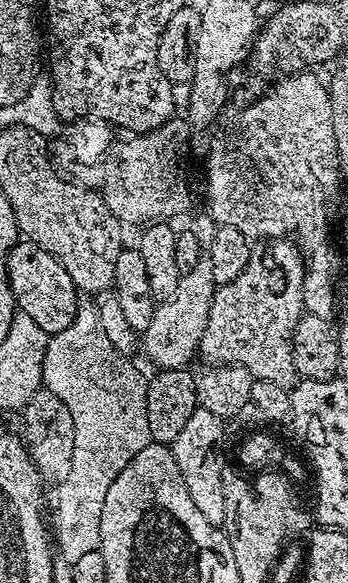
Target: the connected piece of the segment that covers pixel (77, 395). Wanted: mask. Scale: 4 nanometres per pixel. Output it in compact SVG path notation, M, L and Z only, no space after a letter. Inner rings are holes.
M78 309L75 317L71 321L71 325L67 325L67 329L63 329L59 334L52 336L49 344L45 347L45 360L43 361L43 373L41 374L44 386L51 393L55 393L55 397L59 397L59 401L63 401L63 405L67 405L67 409L71 409L71 421L75 425L75 453L71 457L71 473L67 473L67 477L62 483L56 484L55 491L57 491L57 500L53 503L53 519L51 515L52 526L53 523L57 526L57 535L55 531L56 554L70 565L75 561L79 561L87 553L91 553L100 548L101 534L99 533L99 525L101 524L101 510L103 509L103 501L107 497L107 489L111 489L111 481L115 481L115 477L119 477L119 473L123 473L123 469L127 469L131 457L135 457L135 453L139 453L139 449L143 449L151 442L149 430L147 429L146 380L144 378L140 379L131 368L120 367L113 358L115 358L115 352L105 339L104 333L100 329L99 317L97 316L96 310L93 309L90 309L90 311Z

